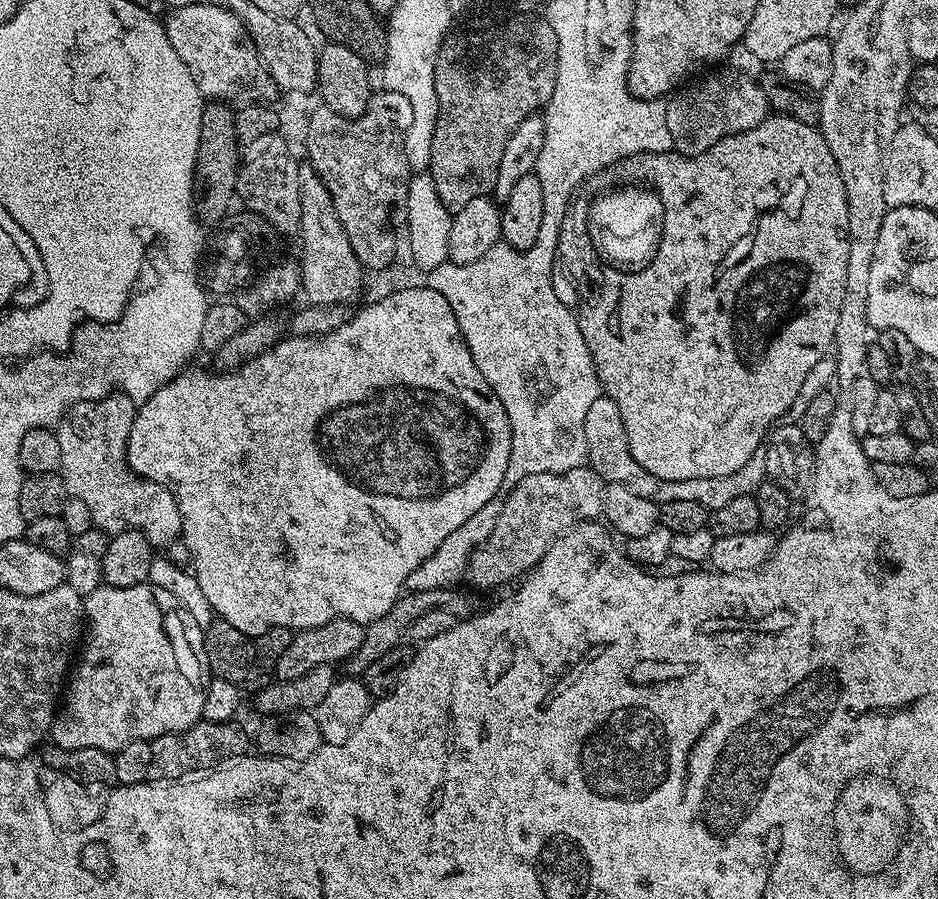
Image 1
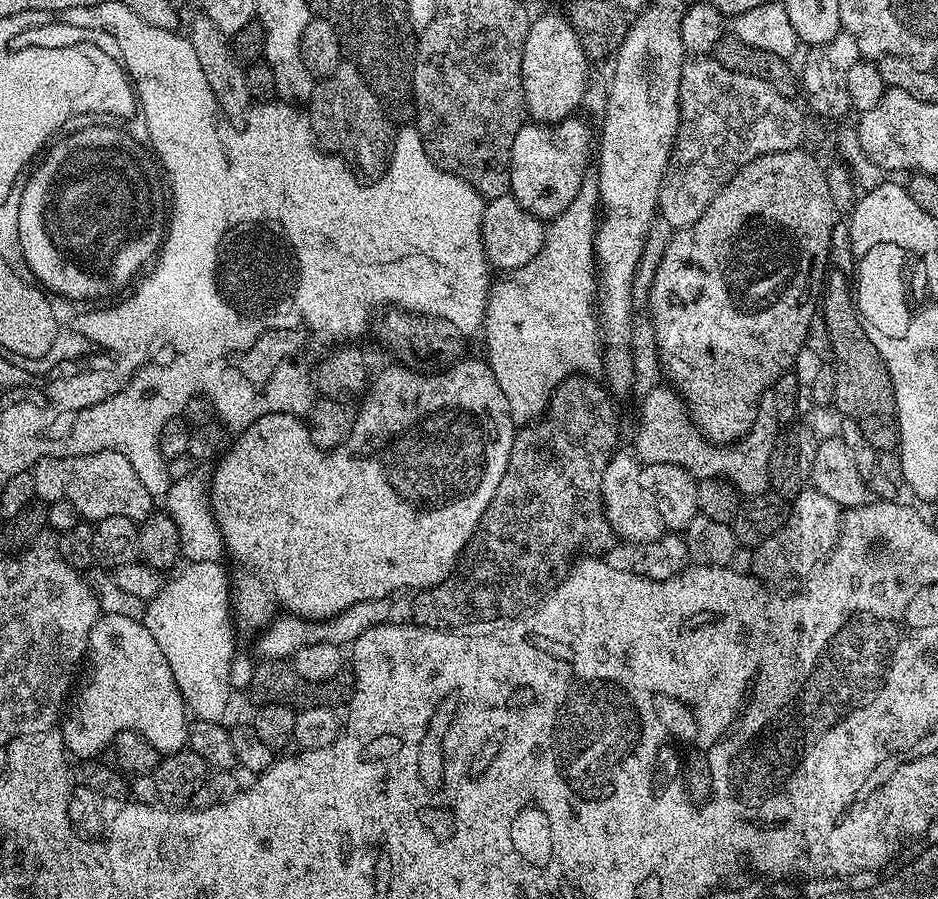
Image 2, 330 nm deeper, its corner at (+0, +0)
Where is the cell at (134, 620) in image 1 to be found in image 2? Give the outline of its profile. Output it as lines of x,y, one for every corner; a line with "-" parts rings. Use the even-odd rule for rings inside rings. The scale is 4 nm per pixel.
119,614
101,615
89,636
86,657
88,681
80,688
80,697
76,700
76,709
72,720
65,719
64,744
81,761
99,757
100,751
107,749
122,731
134,731
146,742
154,746
161,754
185,751
190,727
190,713
184,707
184,699
170,672
170,666
154,642
154,634
141,621
126,618

